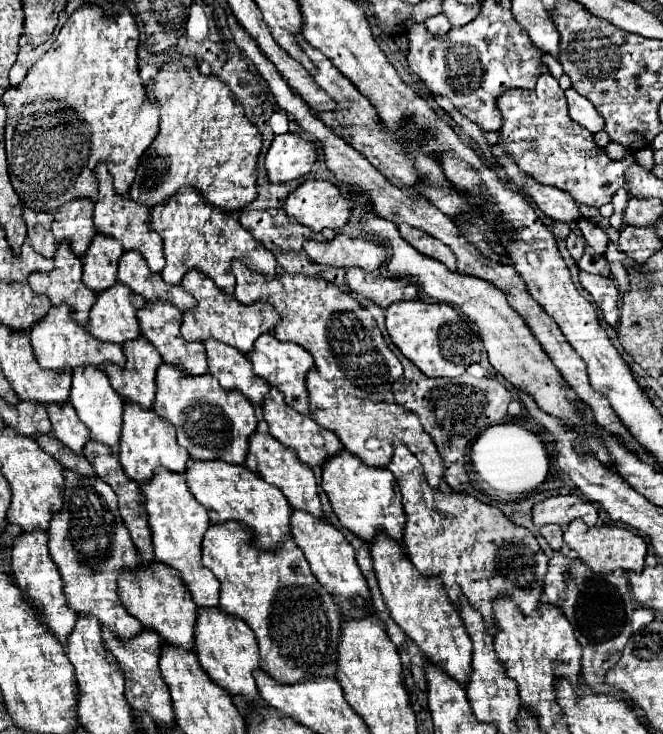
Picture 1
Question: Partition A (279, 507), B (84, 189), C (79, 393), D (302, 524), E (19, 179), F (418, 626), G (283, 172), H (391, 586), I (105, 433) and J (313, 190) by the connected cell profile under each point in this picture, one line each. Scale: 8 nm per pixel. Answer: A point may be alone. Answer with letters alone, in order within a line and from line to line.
A
B E
C I
D
F H
G
J

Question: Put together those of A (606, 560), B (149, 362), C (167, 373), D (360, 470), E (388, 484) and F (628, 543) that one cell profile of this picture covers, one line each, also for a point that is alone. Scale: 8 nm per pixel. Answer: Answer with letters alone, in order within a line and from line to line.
A F
B
C
D E

